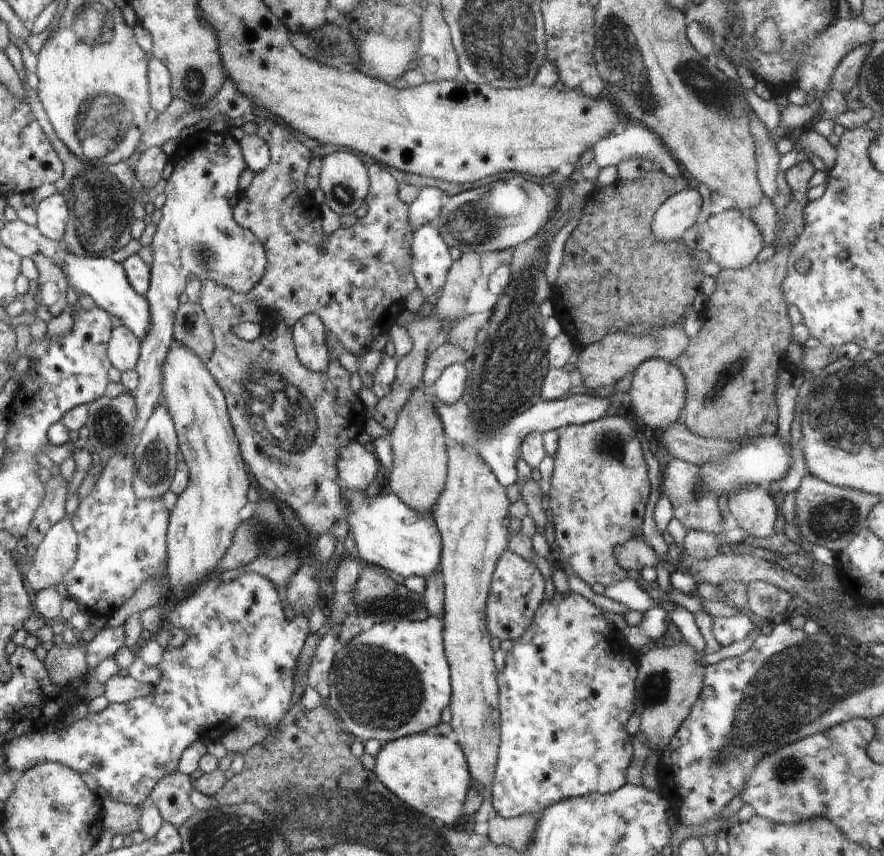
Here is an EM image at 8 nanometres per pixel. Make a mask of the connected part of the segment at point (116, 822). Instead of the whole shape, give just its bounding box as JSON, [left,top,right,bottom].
[103,797,141,835]

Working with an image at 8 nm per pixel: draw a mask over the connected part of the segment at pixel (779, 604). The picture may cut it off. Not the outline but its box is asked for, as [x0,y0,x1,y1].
[746,581,793,623]

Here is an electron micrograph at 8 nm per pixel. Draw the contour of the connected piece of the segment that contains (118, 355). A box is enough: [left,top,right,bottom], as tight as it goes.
[108,325,141,372]

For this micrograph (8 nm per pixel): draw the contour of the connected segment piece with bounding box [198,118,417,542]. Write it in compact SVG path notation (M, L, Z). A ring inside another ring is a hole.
M256 118L254 122L258 124L257 135L262 137L262 140L268 145L271 161L262 172L257 172L255 174L248 188L239 193L238 203L233 209L233 217L239 225L248 227L250 232L253 232L254 236L257 236L260 244L263 244L267 254L267 265L261 281L246 294L234 292L228 287L220 286L210 279L202 280L201 299L198 303L205 312L205 317L207 318L215 344L212 356L205 364L205 367L224 393L229 419L232 423L242 458L244 462L248 464L248 470L254 474L254 482L260 482L260 486L262 486L264 490L268 490L274 498L278 498L278 501L282 501L288 508L292 508L294 512L297 513L299 521L307 528L307 532L311 534L312 539L316 538L317 540L317 538L322 535L329 535L333 539L336 539L337 542L344 542L346 536L348 536L349 526L346 520L346 501L343 498L343 488L340 488L341 480L336 470L338 448L340 448L342 444L348 444L348 441L356 441L358 435L364 432L364 425L368 418L368 408L359 395L350 389L351 374L340 364L339 356L344 351L351 352L356 356L360 352L367 352L370 348L369 343L371 343L377 335L388 333L390 328L396 323L400 314L406 309L406 296L417 286L414 275L409 269L411 261L410 241L413 235L408 229L409 205L405 205L398 196L399 185L396 183L396 179L389 173L389 169L378 162L370 164L370 167L367 168L369 174L369 191L365 198L365 204L368 206L366 215L359 218L351 227L338 227L333 233L325 237L323 235L324 230L321 227L321 205L314 198L313 192L306 187L306 172L308 170L308 164L310 164L313 158L310 149L288 132L284 124L278 126L276 121L272 122L272 120L262 120L260 118ZM310 313L314 313L318 318L321 318L327 329L325 342L329 350L329 364L328 368L326 368L326 372L315 373L314 371L309 371L307 368L304 368L295 353L292 340L294 323L299 318ZM246 321L261 325L260 336L253 341L239 339L232 329L235 324L242 324L242 322Z

